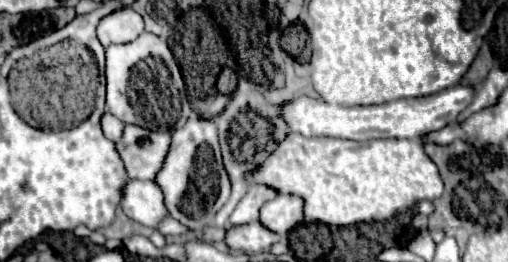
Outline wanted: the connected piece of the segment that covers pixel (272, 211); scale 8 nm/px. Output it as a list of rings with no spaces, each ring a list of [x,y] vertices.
[[[278,194],[260,208],[260,222],[276,234],[286,234],[302,222],[302,200],[298,196]]]

